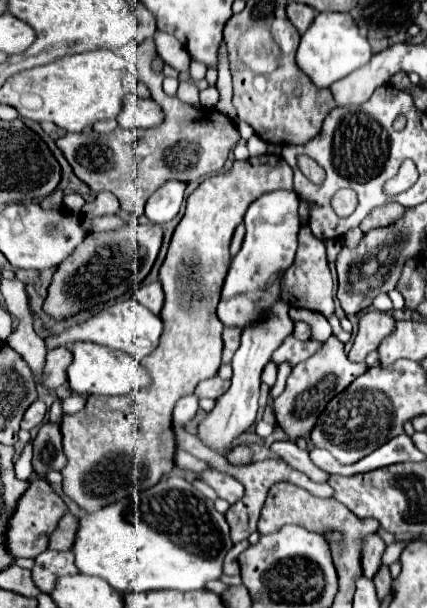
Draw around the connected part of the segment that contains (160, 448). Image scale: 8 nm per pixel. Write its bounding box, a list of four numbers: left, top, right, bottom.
[61,154,293,512]

